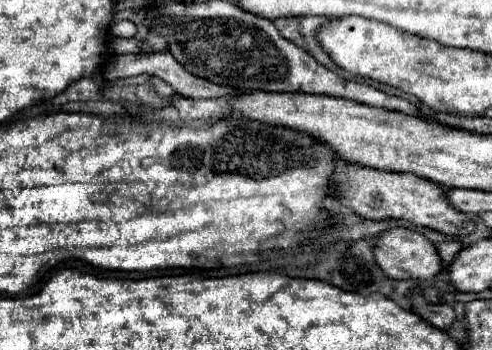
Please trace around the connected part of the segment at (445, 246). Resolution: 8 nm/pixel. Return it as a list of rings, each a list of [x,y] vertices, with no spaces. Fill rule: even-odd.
[[[449,241],[449,243],[439,243],[439,245],[437,245],[437,251],[439,251],[443,263],[445,263],[445,265],[451,265],[451,261],[453,261],[453,259],[457,257],[457,253],[461,251],[461,245],[459,245],[459,243],[453,243],[453,241]]]

